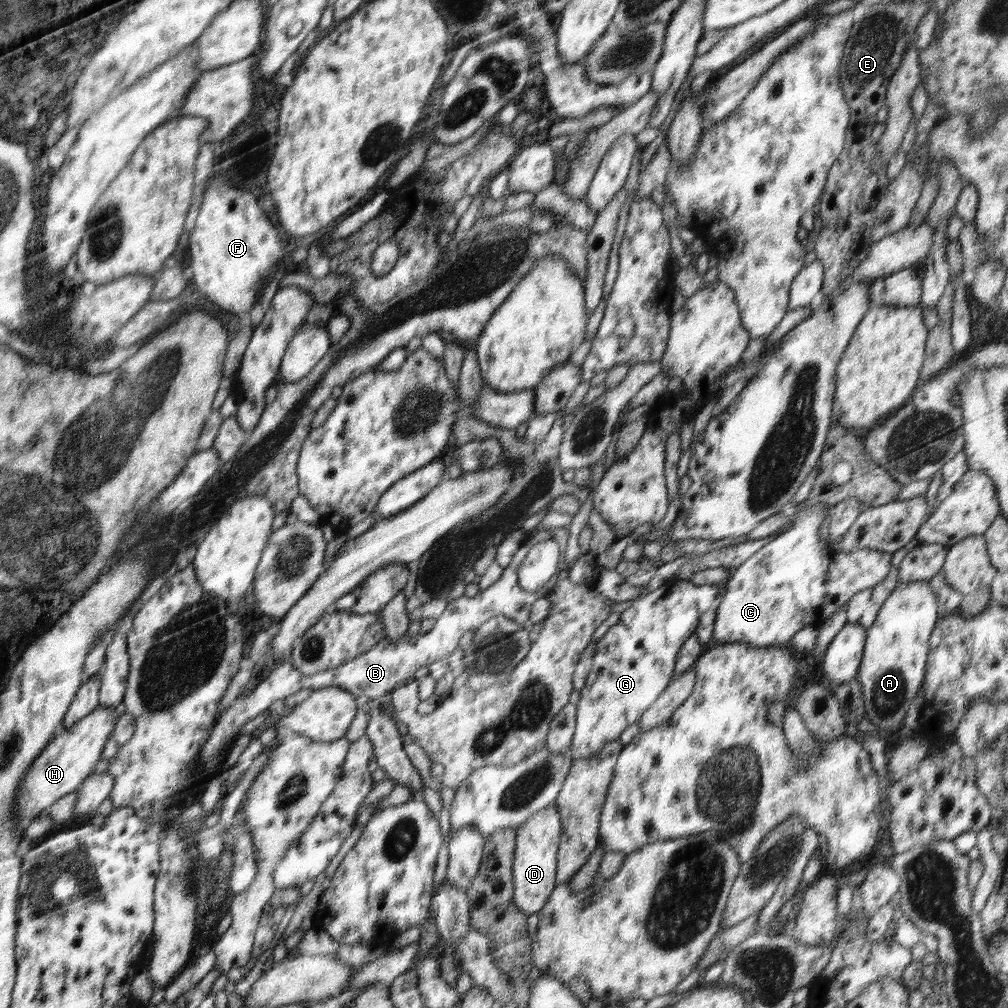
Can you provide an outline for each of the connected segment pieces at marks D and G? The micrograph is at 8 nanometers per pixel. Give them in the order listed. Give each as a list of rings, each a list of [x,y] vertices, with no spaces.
[[[556,803],[549,804],[516,828],[513,854],[513,903],[526,915],[537,913],[557,885],[557,851],[562,836],[561,818]]]
[[[672,581],[632,600],[632,606],[596,643],[592,668],[577,704],[575,733],[568,750],[572,759],[594,756],[605,744],[619,740],[630,724],[639,721],[675,677],[677,652],[695,634],[700,616],[723,590],[724,586]]]

